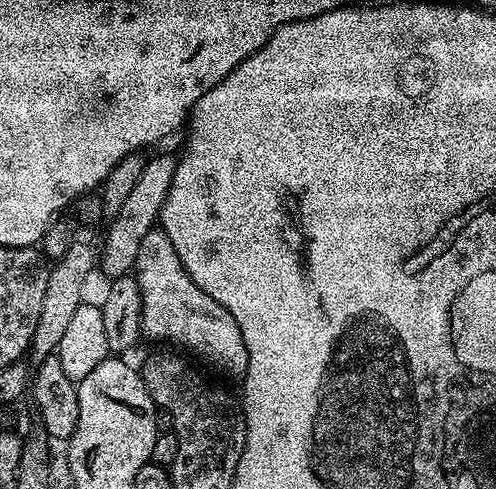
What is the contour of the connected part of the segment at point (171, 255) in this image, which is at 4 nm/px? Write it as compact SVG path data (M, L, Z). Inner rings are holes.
M152 229L145 233L141 249L137 249L137 261L133 276L140 289L140 325L144 336L159 343L176 343L187 351L192 351L203 363L208 363L215 371L235 381L247 374L249 353L245 349L245 337L241 337L241 327L233 321L233 313L225 305L213 301L189 277L177 249L169 241L162 229Z

